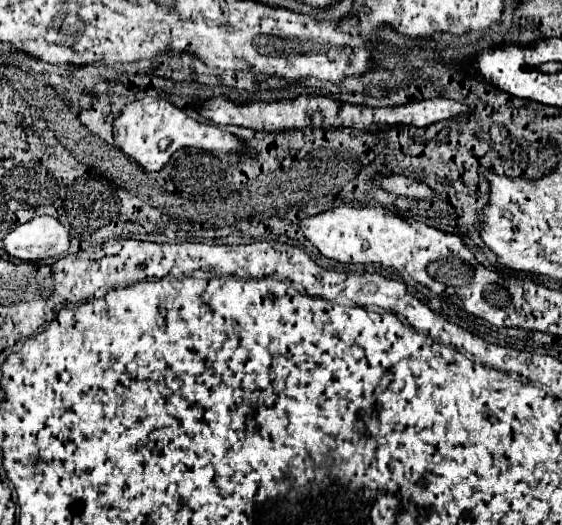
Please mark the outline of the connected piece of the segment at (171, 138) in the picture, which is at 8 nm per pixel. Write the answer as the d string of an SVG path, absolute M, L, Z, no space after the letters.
M145 97L141 101L131 101L113 119L113 139L115 145L133 161L137 161L147 171L159 171L169 157L181 147L199 147L207 151L245 151L243 143L237 141L229 131L211 123L199 123L187 117L179 107L163 97Z

